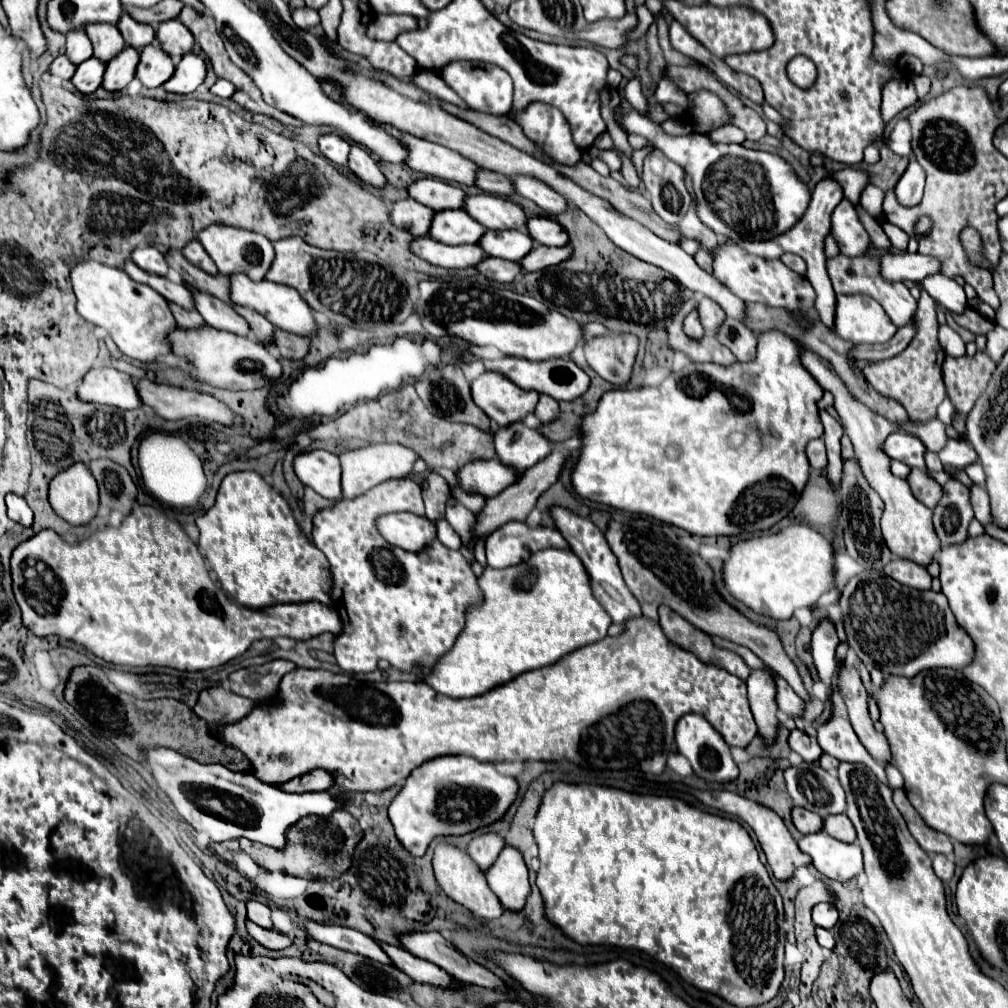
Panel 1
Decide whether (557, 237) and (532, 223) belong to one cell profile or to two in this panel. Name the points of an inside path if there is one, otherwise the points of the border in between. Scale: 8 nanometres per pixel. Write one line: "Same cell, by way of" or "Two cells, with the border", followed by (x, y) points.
Same cell, by way of (543, 238)

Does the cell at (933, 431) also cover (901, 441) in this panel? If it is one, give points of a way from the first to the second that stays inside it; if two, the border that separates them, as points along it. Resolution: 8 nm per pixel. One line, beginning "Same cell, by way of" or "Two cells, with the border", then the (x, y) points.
Two cells, with the border (898, 430), (904, 430), (908, 434), (913, 434), (914, 436), (917, 436), (920, 440), (923, 440), (923, 443), (927, 446), (928, 451)

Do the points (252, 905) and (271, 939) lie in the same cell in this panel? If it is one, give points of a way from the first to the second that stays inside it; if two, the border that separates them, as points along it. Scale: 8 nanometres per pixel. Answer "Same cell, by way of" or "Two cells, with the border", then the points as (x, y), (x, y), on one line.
Two cells, with the border (247, 918), (249, 920), (252, 920), (252, 923), (258, 924), (260, 927), (273, 929)

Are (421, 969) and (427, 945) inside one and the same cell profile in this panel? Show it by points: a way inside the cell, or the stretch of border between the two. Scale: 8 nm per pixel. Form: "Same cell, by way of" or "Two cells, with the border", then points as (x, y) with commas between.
Two cells, with the border (400, 946), (407, 949), (407, 952), (410, 952), (413, 956), (418, 956), (442, 968), (447, 974), (450, 974), (458, 981)

